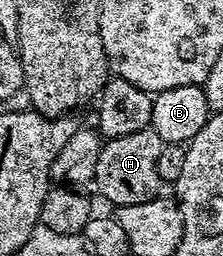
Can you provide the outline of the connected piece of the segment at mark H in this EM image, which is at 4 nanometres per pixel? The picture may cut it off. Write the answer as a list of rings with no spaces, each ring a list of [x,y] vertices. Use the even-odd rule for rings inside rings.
[[[152,128],[144,131],[136,131],[136,135],[120,135],[109,138],[103,144],[100,151],[100,159],[96,161],[96,175],[94,176],[93,188],[98,188],[98,193],[106,201],[111,201],[111,206],[117,207],[128,204],[144,203],[145,200],[152,200],[159,192],[160,182],[156,175],[156,158],[160,156],[163,141],[160,135]]]

